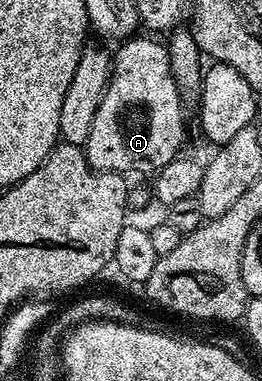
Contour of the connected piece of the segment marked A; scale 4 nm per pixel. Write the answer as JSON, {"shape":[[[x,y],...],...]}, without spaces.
{"shape":[[[139,36],[129,37],[127,40],[121,41],[117,50],[112,54],[112,75],[108,77],[108,86],[104,90],[102,100],[98,104],[98,112],[94,112],[94,124],[90,124],[90,136],[83,144],[83,152],[88,158],[90,165],[96,170],[105,170],[106,172],[114,172],[115,174],[122,174],[125,176],[131,175],[131,170],[136,174],[148,174],[160,170],[166,164],[170,164],[170,160],[174,160],[180,153],[180,145],[184,142],[184,110],[182,99],[178,88],[174,84],[174,76],[170,68],[170,56],[168,55],[167,45],[163,41],[155,42],[155,37],[144,36],[148,38],[138,38]]]}

